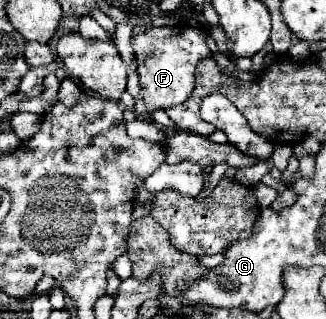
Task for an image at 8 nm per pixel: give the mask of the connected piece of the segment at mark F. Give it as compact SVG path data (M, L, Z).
M186 26L186 30L180 28L150 28L148 32L134 36L132 38L132 46L134 46L134 54L136 54L136 62L138 62L138 76L140 76L140 98L146 104L148 114L154 114L156 110L168 110L172 106L180 106L194 90L194 70L198 60L202 58L210 58L212 52L206 46L206 36L196 30Z

